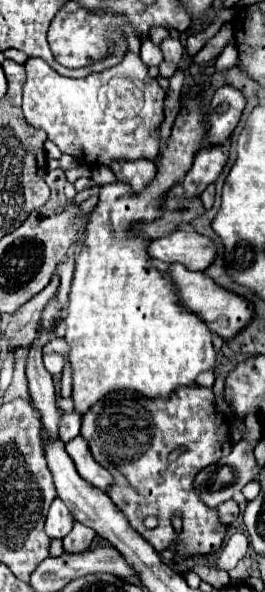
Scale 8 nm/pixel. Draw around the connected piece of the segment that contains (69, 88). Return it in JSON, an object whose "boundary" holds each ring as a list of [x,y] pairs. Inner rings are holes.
{"boundary":[[[133,30],[127,38],[127,52],[121,64],[103,70],[99,74],[89,74],[87,78],[73,80],[57,74],[51,66],[47,66],[41,58],[29,58],[25,62],[27,68],[27,80],[23,84],[23,114],[25,120],[43,132],[47,132],[47,138],[65,154],[71,154],[77,162],[81,162],[87,168],[95,166],[109,166],[115,160],[155,160],[159,154],[159,134],[157,128],[163,122],[163,98],[165,92],[157,84],[155,78],[149,78],[147,66],[139,58],[139,42],[133,38]]]}

